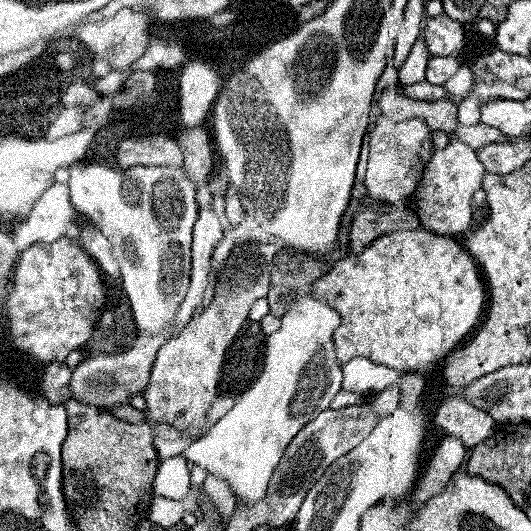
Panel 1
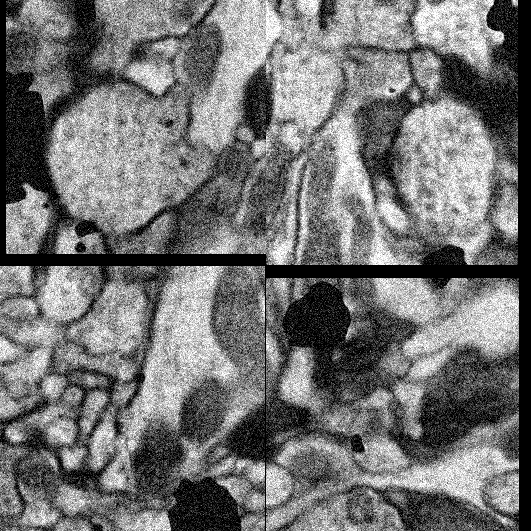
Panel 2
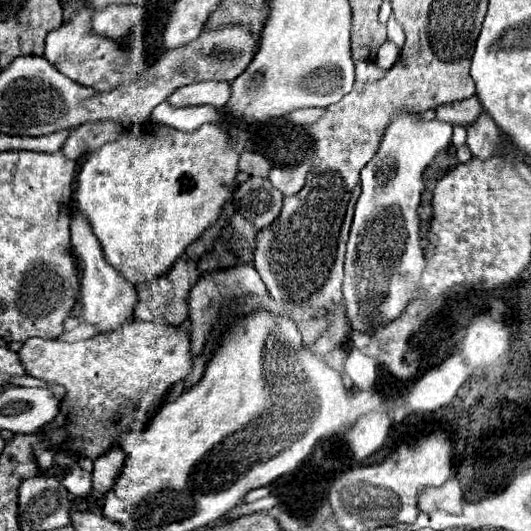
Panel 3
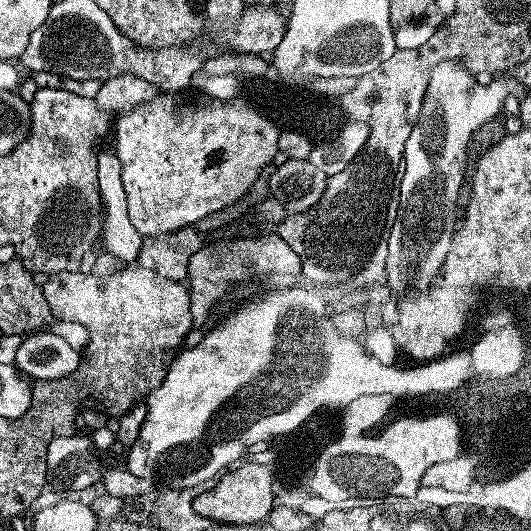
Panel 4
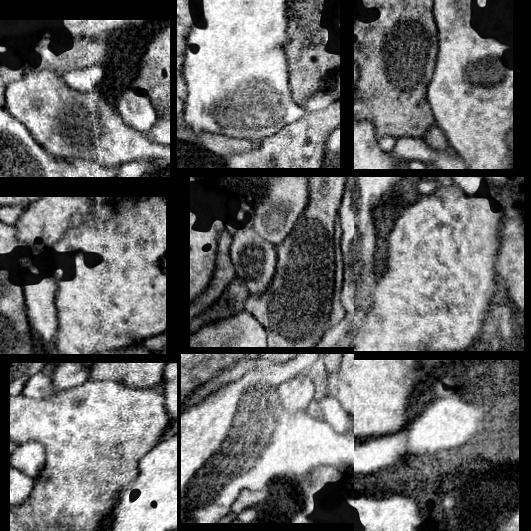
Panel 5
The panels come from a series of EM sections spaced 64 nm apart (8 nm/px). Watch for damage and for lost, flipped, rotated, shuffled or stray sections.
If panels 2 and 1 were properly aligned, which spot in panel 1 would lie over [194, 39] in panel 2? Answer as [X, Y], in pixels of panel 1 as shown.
[313, 408]

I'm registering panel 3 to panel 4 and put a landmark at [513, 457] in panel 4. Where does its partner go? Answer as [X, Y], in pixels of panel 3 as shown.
[502, 476]

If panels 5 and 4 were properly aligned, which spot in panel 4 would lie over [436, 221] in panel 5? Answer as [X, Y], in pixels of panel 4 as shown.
[518, 169]

